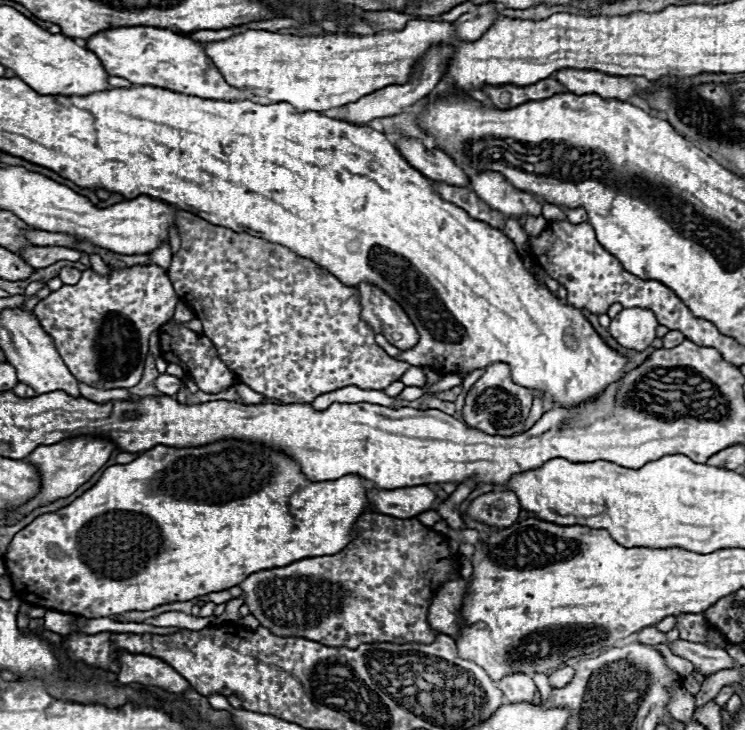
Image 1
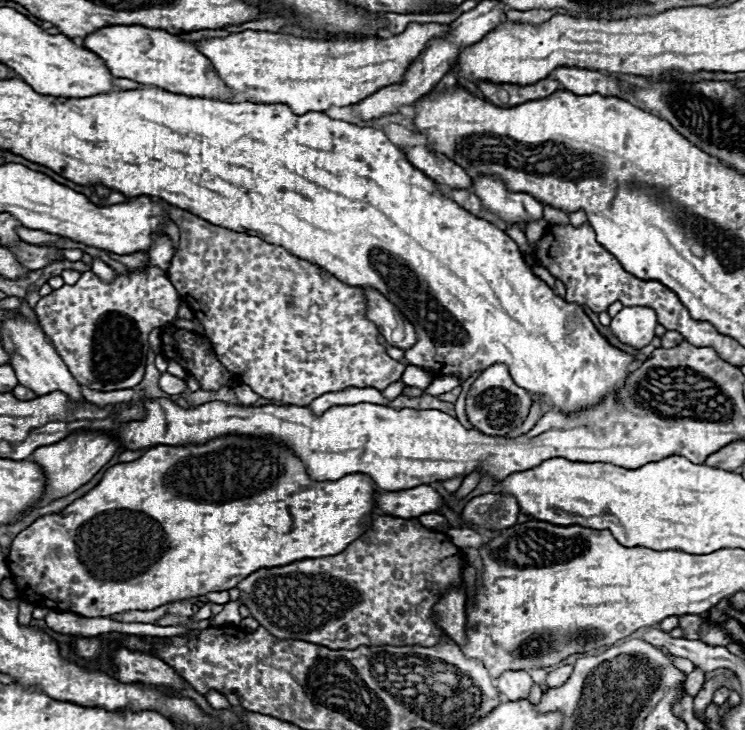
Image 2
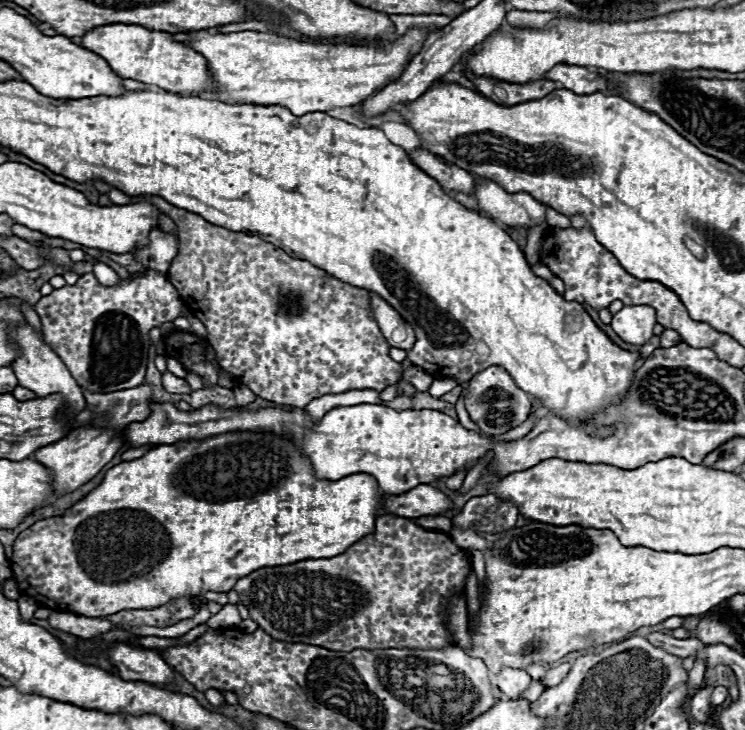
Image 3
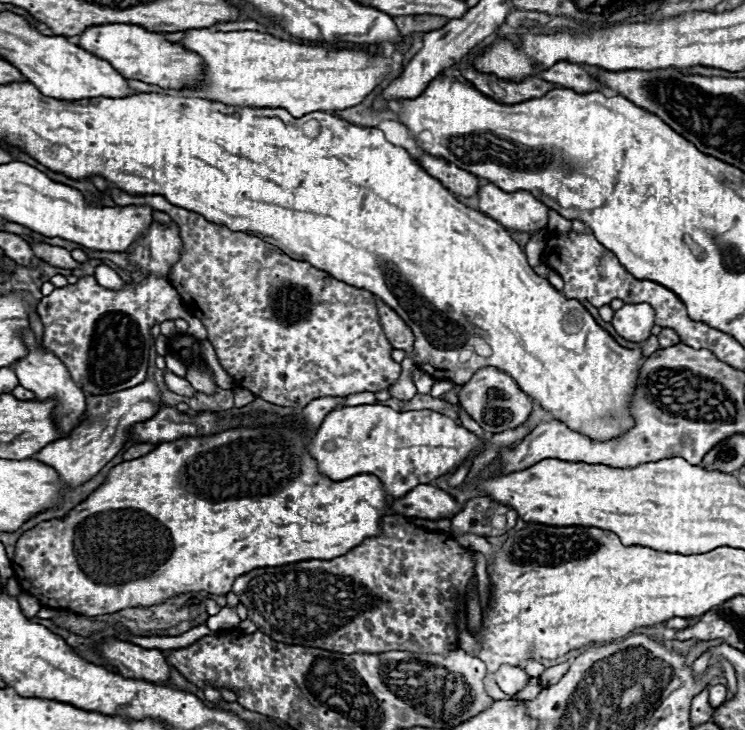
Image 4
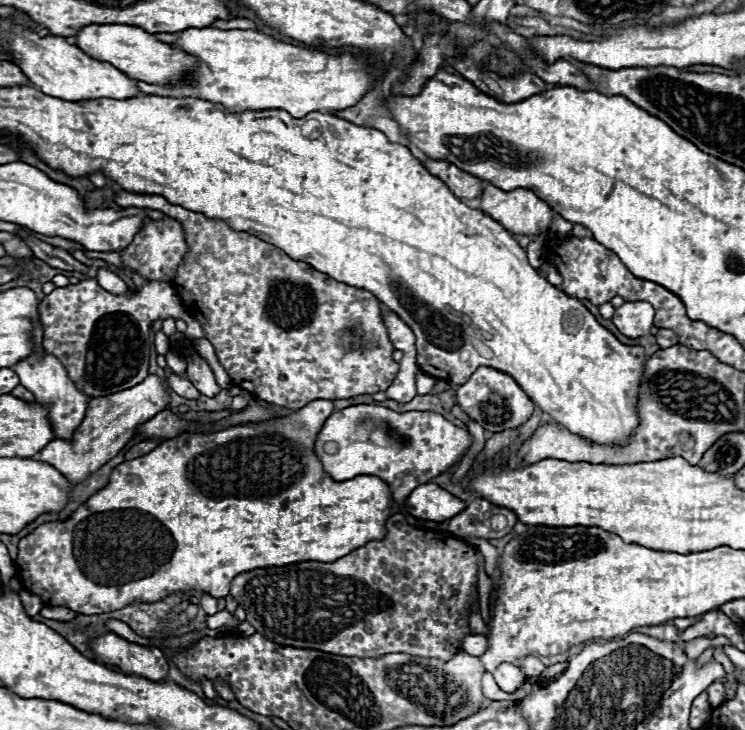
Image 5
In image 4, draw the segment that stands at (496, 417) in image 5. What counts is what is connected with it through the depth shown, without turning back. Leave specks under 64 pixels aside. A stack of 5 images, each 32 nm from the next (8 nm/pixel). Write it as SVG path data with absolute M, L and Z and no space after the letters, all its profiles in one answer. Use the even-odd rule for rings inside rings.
M480 368L460 390L460 404L476 420L484 432L500 434L524 424L532 412L532 398L518 388L518 384L500 368Z

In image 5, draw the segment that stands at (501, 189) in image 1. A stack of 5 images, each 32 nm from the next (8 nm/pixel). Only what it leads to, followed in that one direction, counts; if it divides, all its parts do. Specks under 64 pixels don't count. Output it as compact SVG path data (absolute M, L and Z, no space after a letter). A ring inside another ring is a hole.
M486 184L480 200L480 210L510 232L528 234L534 238L550 228L552 208L548 208L542 200L536 200L532 192L504 192L492 184Z

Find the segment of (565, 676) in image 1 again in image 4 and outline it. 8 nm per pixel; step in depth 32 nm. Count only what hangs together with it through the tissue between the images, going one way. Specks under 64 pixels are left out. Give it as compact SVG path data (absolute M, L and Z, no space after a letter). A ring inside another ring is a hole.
M568 662L558 664L558 666L552 666L552 668L548 668L548 670L540 676L540 682L542 682L544 686L552 686L552 684L556 684L556 682L568 672L568 668L570 668Z

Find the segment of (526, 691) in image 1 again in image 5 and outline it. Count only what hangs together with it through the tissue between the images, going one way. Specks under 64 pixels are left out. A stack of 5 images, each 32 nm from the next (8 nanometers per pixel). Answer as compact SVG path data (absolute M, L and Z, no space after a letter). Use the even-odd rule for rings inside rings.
M500 664L494 672L494 680L504 692L514 694L526 682L526 674L514 664Z

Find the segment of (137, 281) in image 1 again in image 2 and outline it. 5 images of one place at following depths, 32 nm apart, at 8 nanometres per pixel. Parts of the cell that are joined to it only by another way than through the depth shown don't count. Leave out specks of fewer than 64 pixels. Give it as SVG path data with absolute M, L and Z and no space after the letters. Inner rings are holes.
M150 266L126 274L116 274L112 282L104 282L92 270L88 270L80 276L80 280L74 286L64 284L52 294L40 298L40 302L34 306L34 312L38 316L44 334L54 344L56 352L62 356L72 376L88 388L106 392L116 388L134 388L140 384L144 376L146 354L148 354L148 334L154 328L172 322L176 318L178 306L180 306L180 296L170 284L166 272Z

